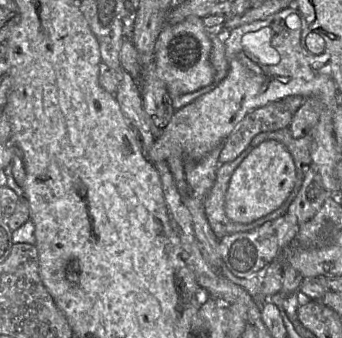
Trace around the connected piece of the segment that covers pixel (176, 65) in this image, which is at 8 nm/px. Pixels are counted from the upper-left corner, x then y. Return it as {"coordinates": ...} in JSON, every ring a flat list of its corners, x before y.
{"coordinates":[[190,16,175,25,165,24,155,45,155,63,157,74,165,83,171,99,195,92,213,83,211,50,212,42,202,18]]}

